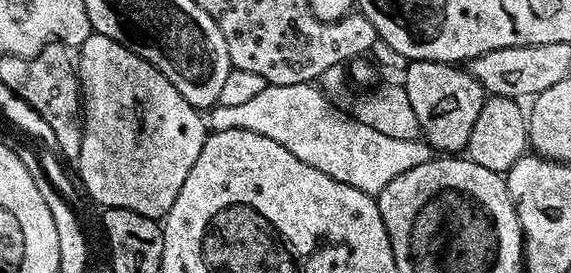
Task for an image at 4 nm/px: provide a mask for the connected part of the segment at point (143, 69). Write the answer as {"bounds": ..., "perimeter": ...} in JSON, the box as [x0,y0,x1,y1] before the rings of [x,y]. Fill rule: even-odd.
{"bounds":[78,34,205,217],"perimeter":[[[93,34],[78,46],[78,75],[84,125],[78,167],[85,190],[104,208],[126,207],[143,216],[164,217],[170,206],[174,206],[174,198],[178,198],[190,166],[202,154],[205,117],[178,94],[176,87],[154,65],[105,36]]]}

